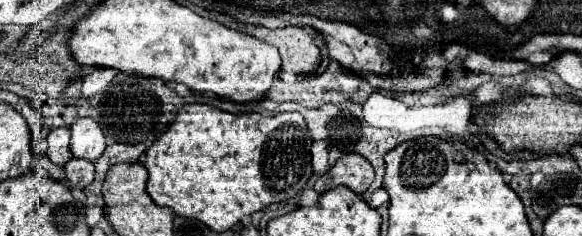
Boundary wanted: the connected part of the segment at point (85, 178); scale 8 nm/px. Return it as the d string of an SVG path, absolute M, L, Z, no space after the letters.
M71 158L65 164L65 174L67 174L67 182L73 188L85 188L95 178L95 166L93 162L87 162L83 158Z

